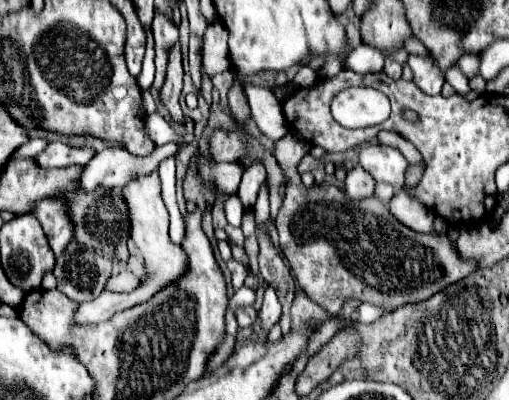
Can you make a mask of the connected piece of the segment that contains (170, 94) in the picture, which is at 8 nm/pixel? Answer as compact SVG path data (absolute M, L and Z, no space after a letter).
M174 43L168 51L168 71L162 85L162 103L170 111L170 117L176 123L184 123L184 113L180 109L180 93L182 93L182 53L180 43Z

